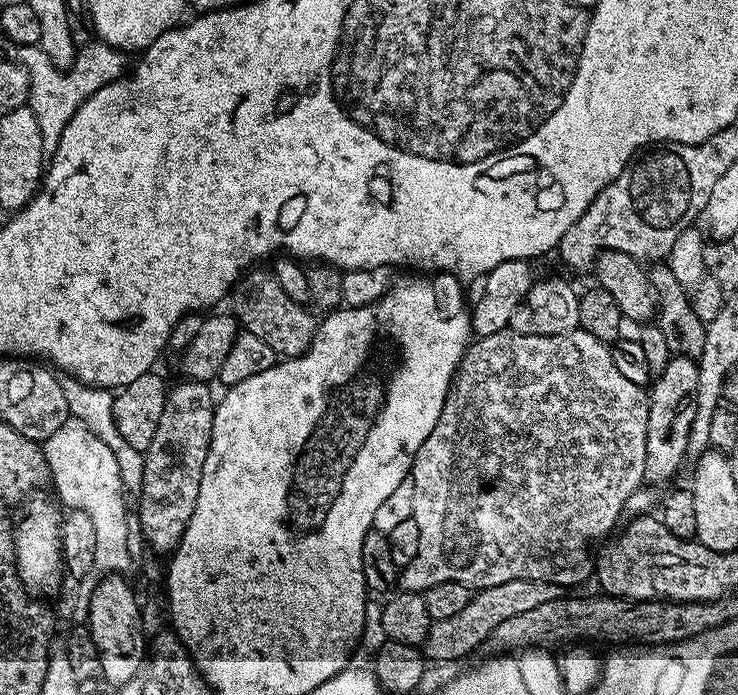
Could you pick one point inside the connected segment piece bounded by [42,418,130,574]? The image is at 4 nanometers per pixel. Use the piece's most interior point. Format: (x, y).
(92, 486)

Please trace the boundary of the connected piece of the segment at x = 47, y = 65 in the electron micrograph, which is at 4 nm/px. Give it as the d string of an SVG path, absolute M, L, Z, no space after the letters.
M94 38L89 44L77 47L76 57L69 68L56 68L50 58L41 50L39 44L22 44L15 49L15 59L26 70L28 75L28 102L33 114L38 120L41 130L42 146L45 153L55 152L62 138L62 130L66 130L66 122L74 118L78 106L90 98L102 86L119 80L130 68L129 53L118 50L109 44L103 44L99 38Z

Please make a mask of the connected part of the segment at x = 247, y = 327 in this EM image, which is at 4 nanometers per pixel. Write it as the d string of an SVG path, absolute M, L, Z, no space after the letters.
M251 269L237 281L230 294L232 314L243 331L261 338L278 358L300 357L309 349L316 336L317 317L314 318L314 314L305 305L287 297L271 271L258 269Z

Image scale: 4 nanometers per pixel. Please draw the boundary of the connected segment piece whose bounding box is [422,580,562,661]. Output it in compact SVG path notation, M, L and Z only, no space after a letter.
M511 580L502 582L502 586L490 586L479 589L470 602L458 614L450 618L442 618L433 623L430 634L425 638L422 648L427 659L460 660L468 656L480 643L491 641L492 632L502 622L523 614L525 610L534 610L534 606L542 606L542 602L561 599L562 588L559 584L547 584L541 580Z

